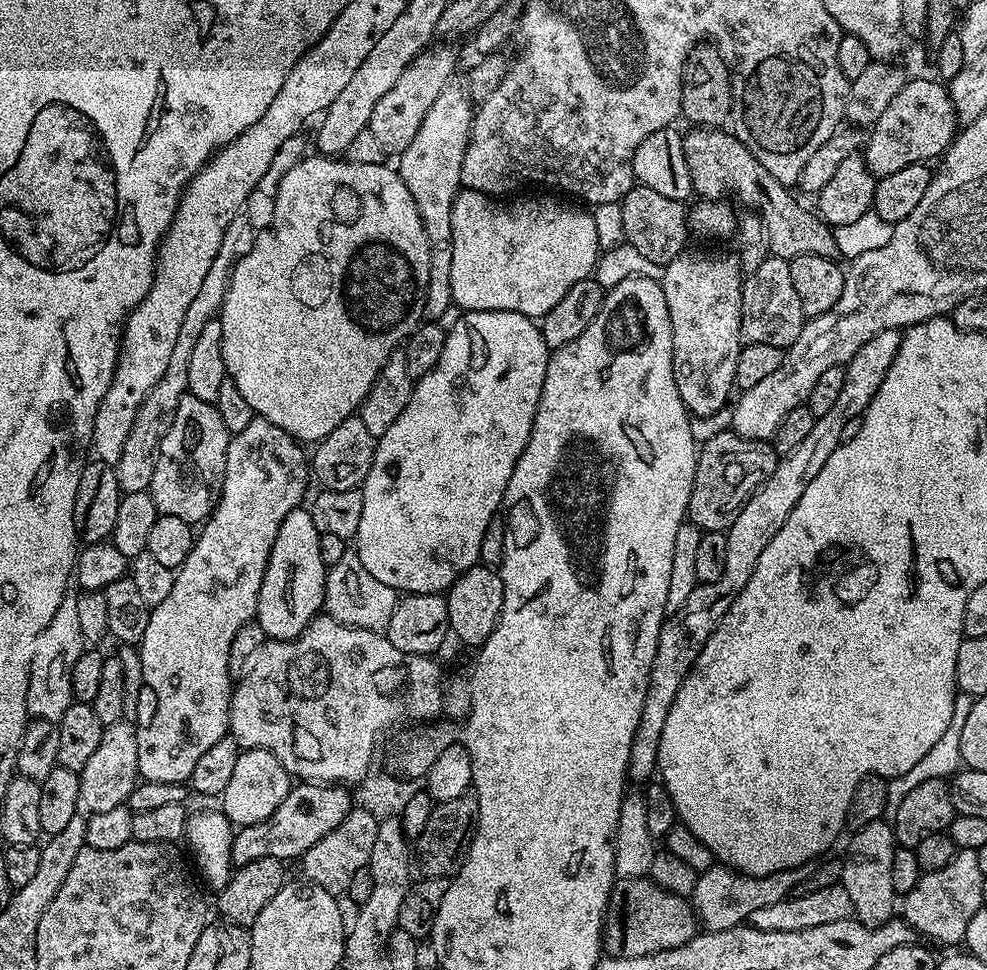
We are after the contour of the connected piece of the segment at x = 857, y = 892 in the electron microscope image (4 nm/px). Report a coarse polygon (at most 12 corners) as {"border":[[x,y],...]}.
{"border":[[887,819],[851,833],[840,883],[855,919],[893,919],[897,850]]}

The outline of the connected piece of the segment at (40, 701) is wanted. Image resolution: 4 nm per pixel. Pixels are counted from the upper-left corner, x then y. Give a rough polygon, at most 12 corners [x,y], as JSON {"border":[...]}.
{"border":[[76,596],[42,630],[26,690],[29,717],[58,722],[86,651]]}

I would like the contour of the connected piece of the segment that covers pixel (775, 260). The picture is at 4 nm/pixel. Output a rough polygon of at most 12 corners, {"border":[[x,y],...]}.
{"border":[[788,261],[743,277],[741,341],[787,350],[805,323]]}

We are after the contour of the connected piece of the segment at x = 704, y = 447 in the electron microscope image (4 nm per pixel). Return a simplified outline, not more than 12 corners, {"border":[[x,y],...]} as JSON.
{"border":[[703,441],[687,519],[727,532],[774,474],[769,441]]}

